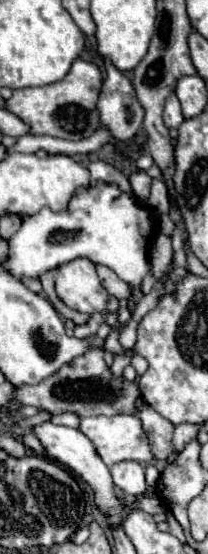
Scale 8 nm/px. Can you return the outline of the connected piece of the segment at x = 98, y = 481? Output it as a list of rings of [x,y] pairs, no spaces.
[[[50,420],[36,424],[32,428],[32,432],[40,440],[40,444],[46,450],[46,454],[52,460],[56,460],[62,466],[68,466],[72,472],[76,472],[84,482],[88,482],[92,486],[92,490],[96,494],[96,504],[110,518],[110,524],[120,524],[122,518],[124,518],[124,514],[122,514],[122,506],[120,506],[120,500],[118,500],[118,494],[116,494],[116,486],[114,486],[112,478],[110,478],[108,466],[98,458],[98,454],[94,454],[92,442],[80,430],[68,428],[68,426],[56,426]]]

